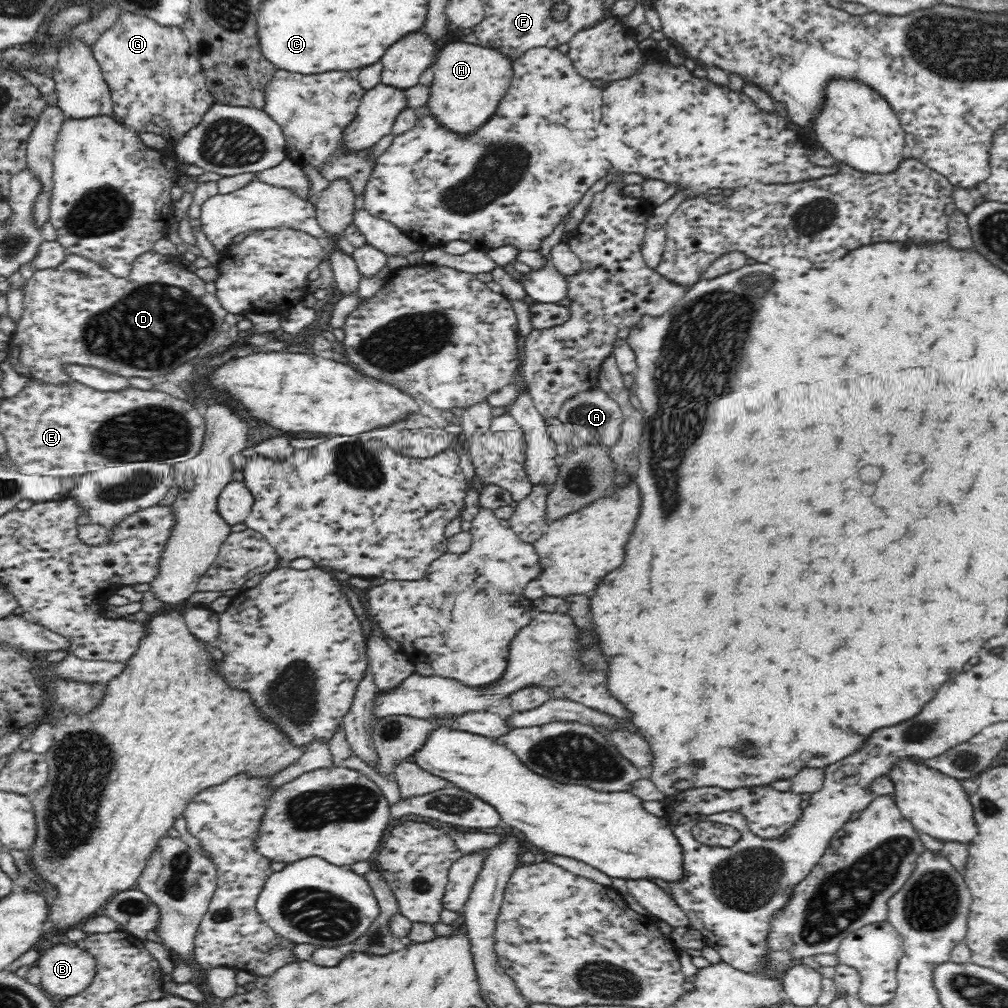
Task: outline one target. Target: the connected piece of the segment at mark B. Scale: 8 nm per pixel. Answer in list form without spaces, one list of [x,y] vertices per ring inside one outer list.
[[[65,940],[47,949],[38,959],[42,988],[50,994],[73,997],[90,986],[96,959],[85,949]]]

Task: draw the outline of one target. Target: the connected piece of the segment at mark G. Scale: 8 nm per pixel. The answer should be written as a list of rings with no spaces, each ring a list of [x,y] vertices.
[[[124,12],[116,22],[95,40],[91,50],[100,65],[111,92],[114,116],[135,131],[154,132],[171,142],[178,142],[186,132],[202,122],[202,116],[216,103],[210,93],[199,59],[190,51],[190,43],[181,27],[162,26],[136,13]]]

